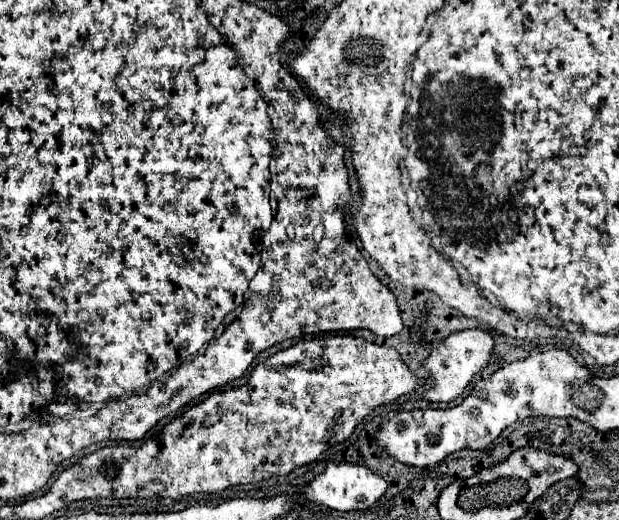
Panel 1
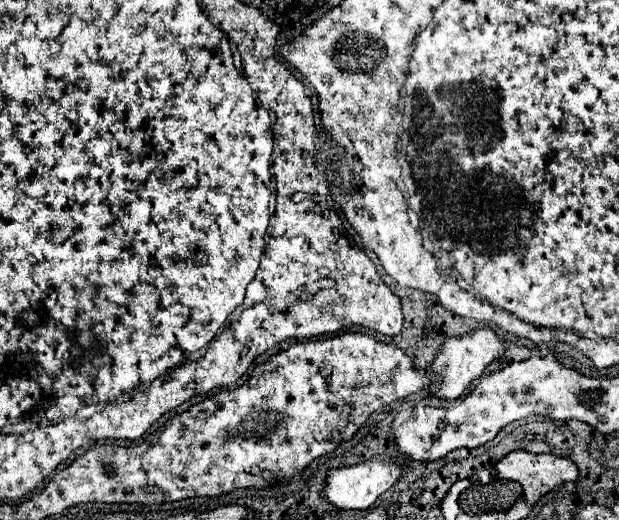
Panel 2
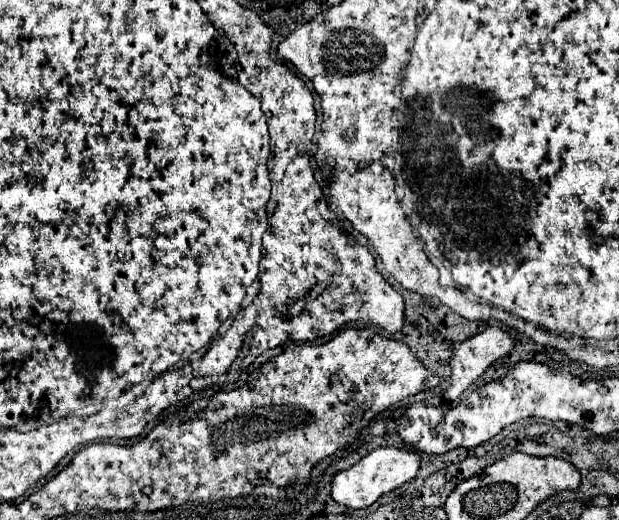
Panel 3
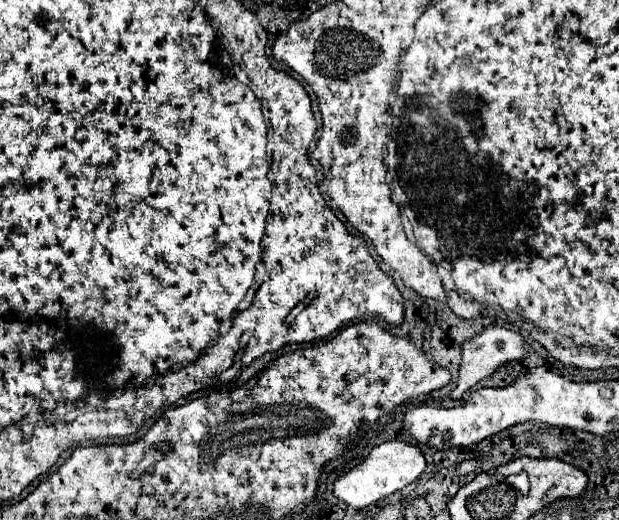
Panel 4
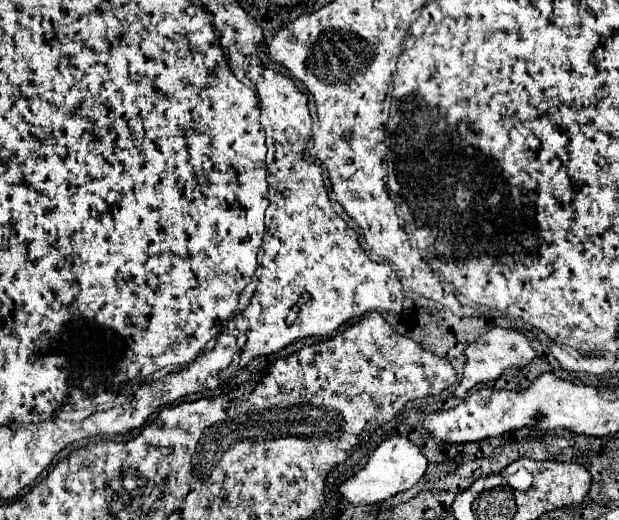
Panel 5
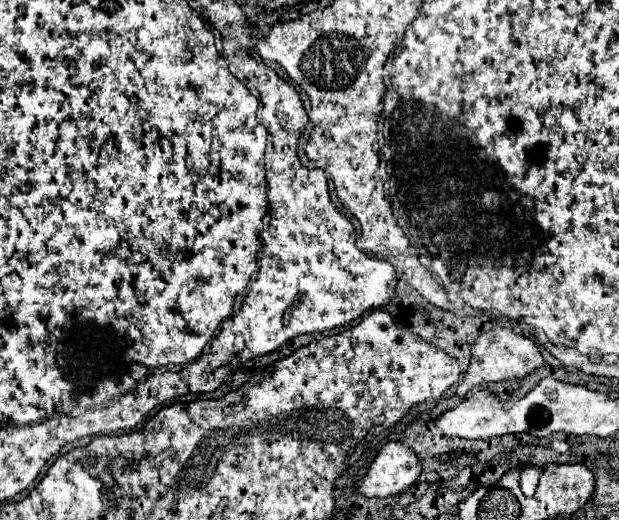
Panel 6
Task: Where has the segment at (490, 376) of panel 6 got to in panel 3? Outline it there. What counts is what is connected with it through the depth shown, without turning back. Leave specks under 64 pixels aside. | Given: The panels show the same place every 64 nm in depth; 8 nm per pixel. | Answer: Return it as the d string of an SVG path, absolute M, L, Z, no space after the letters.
M488 326L486 330L482 330L480 334L464 340L464 342L458 342L454 344L454 356L450 360L450 368L452 368L452 378L450 378L450 388L444 392L444 398L446 400L456 400L472 382L476 382L488 366L492 366L496 360L508 356L516 346L516 338L502 330L502 328L496 328L496 326Z

